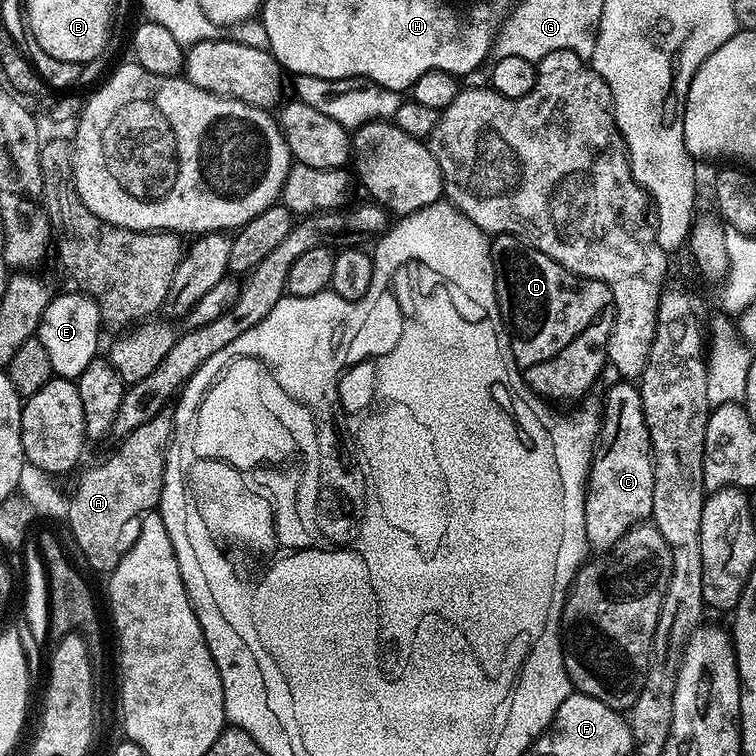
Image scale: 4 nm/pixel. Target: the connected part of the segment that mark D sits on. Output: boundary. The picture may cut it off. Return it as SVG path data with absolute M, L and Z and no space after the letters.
M523 247L496 260L496 303L508 329L516 362L538 362L564 346L612 296L605 284L567 272L535 248Z

